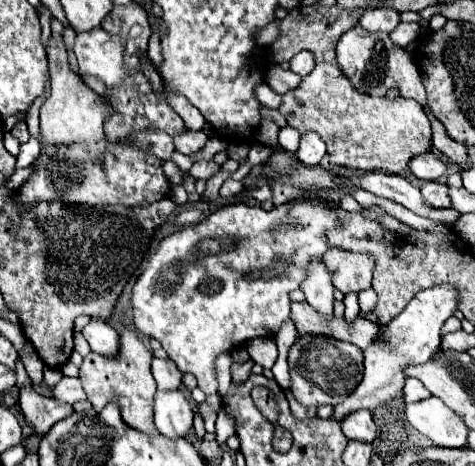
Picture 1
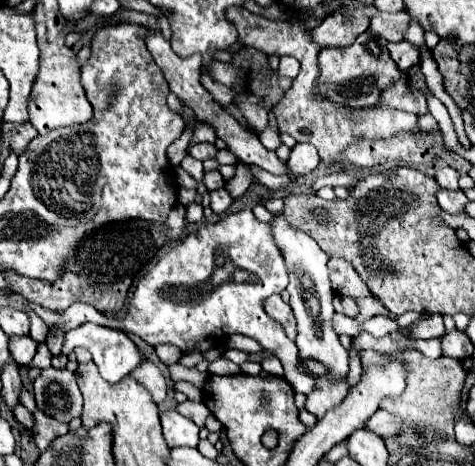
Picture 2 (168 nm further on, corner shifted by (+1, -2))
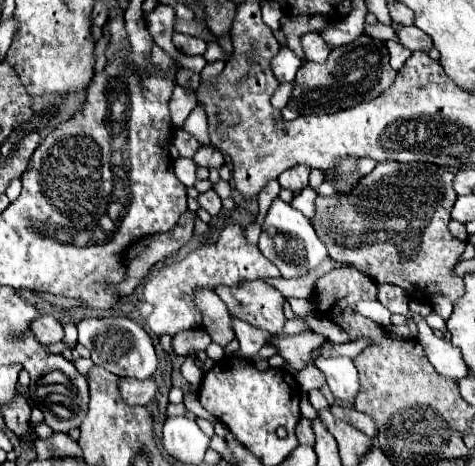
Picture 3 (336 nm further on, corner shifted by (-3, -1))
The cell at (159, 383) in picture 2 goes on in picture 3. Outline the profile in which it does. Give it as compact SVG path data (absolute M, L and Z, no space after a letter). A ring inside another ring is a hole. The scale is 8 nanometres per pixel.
M121 378L119 382L121 396L125 396L127 404L149 404L157 394L157 382L155 378L137 380L137 378Z

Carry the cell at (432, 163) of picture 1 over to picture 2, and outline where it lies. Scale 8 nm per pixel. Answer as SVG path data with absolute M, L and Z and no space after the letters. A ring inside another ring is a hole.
M441 167L435 171L435 179L443 189L459 189L459 173L453 167Z

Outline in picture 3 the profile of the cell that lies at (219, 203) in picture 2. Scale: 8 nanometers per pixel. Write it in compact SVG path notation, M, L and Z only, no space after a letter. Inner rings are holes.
M209 190L209 192L205 192L205 194L199 194L197 202L199 202L199 206L205 208L211 216L217 216L219 210L221 210L221 198L217 196L215 190Z

